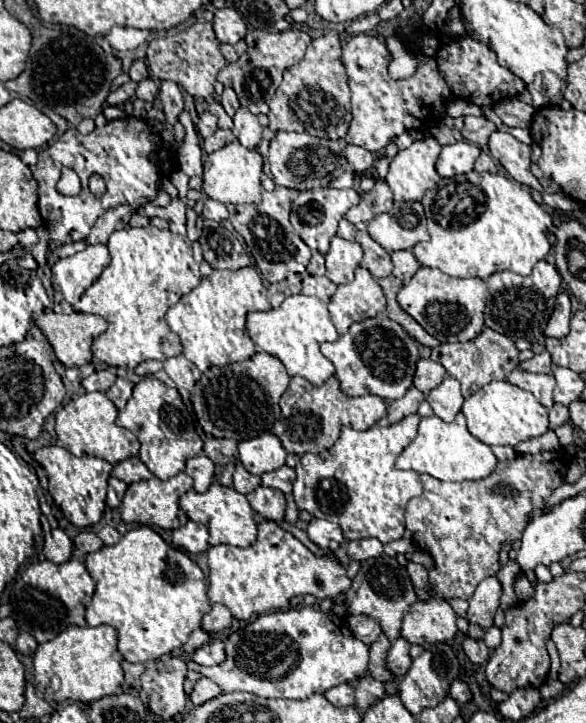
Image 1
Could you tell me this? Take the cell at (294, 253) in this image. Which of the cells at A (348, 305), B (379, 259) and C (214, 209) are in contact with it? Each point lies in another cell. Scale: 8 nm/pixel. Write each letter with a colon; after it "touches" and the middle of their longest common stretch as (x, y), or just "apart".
A: apart
B: apart
C: touches (227, 211)

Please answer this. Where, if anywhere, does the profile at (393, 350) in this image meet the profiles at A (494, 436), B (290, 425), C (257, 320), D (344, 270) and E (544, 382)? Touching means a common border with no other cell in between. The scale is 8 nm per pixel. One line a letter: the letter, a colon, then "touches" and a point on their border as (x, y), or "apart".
A: apart
B: touches (357, 396)
C: touches (325, 356)
D: apart
E: apart

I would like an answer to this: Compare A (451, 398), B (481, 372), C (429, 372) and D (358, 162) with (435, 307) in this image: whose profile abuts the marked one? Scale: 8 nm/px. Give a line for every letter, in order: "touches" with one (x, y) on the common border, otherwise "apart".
A: apart
B: touches (463, 342)
C: apart
D: apart

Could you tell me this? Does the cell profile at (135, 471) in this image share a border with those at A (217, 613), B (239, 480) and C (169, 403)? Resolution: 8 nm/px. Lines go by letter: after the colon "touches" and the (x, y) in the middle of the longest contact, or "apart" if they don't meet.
A: apart
B: apart
C: touches (145, 465)

